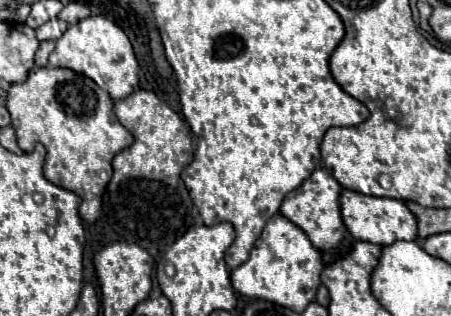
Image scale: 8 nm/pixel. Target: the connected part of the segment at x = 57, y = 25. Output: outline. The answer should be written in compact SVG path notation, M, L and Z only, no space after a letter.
M50 19L50 21L46 21L42 27L38 27L36 29L36 37L40 39L40 41L58 41L60 37L62 37L62 33L66 31L66 23L62 21L62 19Z

